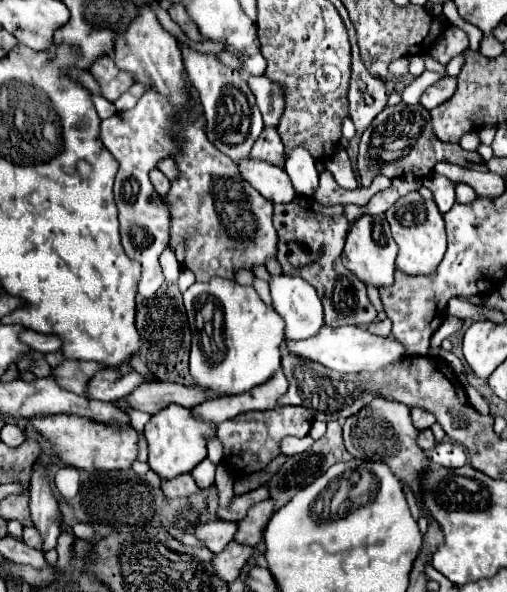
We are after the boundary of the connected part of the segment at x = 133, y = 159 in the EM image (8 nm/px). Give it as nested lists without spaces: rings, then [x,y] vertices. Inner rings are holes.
[[[146,92],[132,110],[114,114],[112,118],[106,118],[100,122],[100,140],[120,164],[116,182],[114,182],[114,200],[118,206],[122,246],[128,258],[134,258],[142,264],[142,278],[138,282],[138,292],[146,298],[150,298],[164,284],[162,266],[158,258],[170,242],[170,236],[168,236],[170,212],[164,204],[152,204],[152,184],[148,178],[148,172],[156,168],[158,160],[176,154],[176,144],[172,142],[174,126],[168,122],[170,114],[172,114],[172,108],[168,102],[164,102],[164,96],[160,96],[158,92]],[[134,226],[144,228],[152,236],[150,242],[146,242],[144,246],[136,246],[132,242]]]

